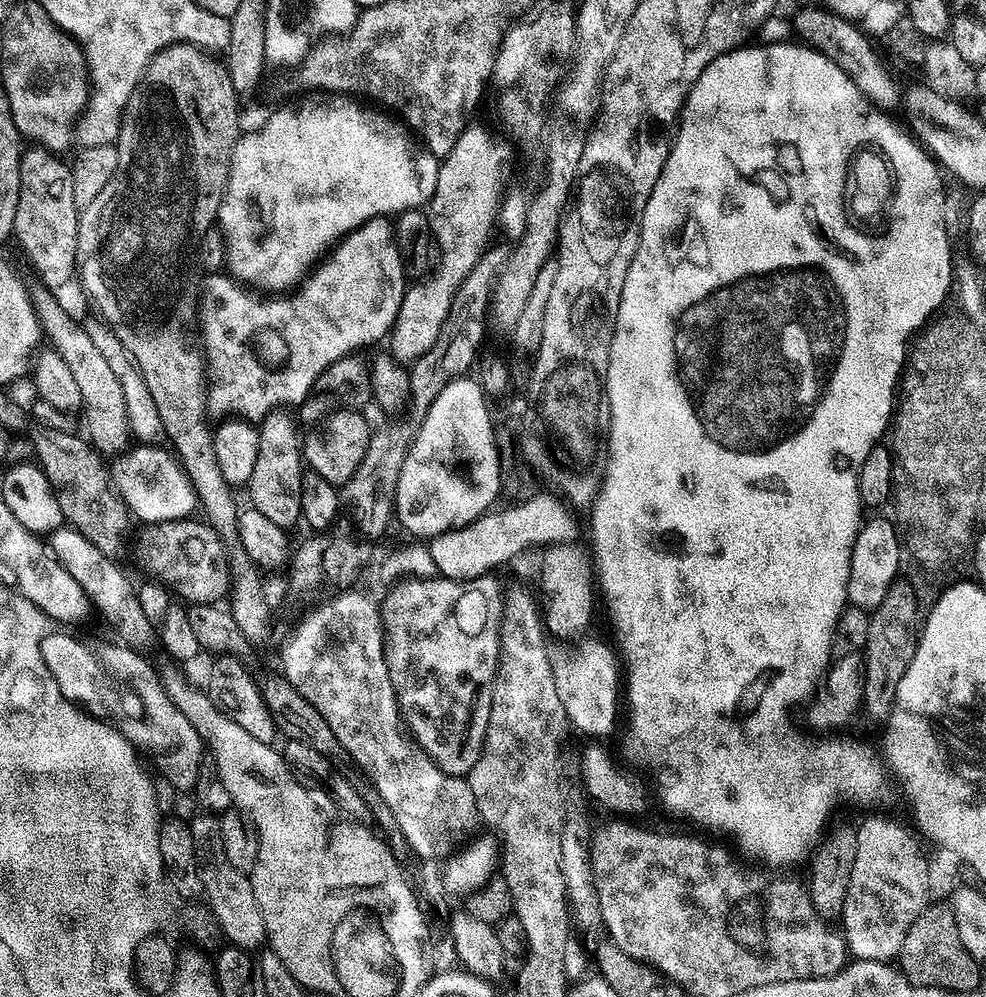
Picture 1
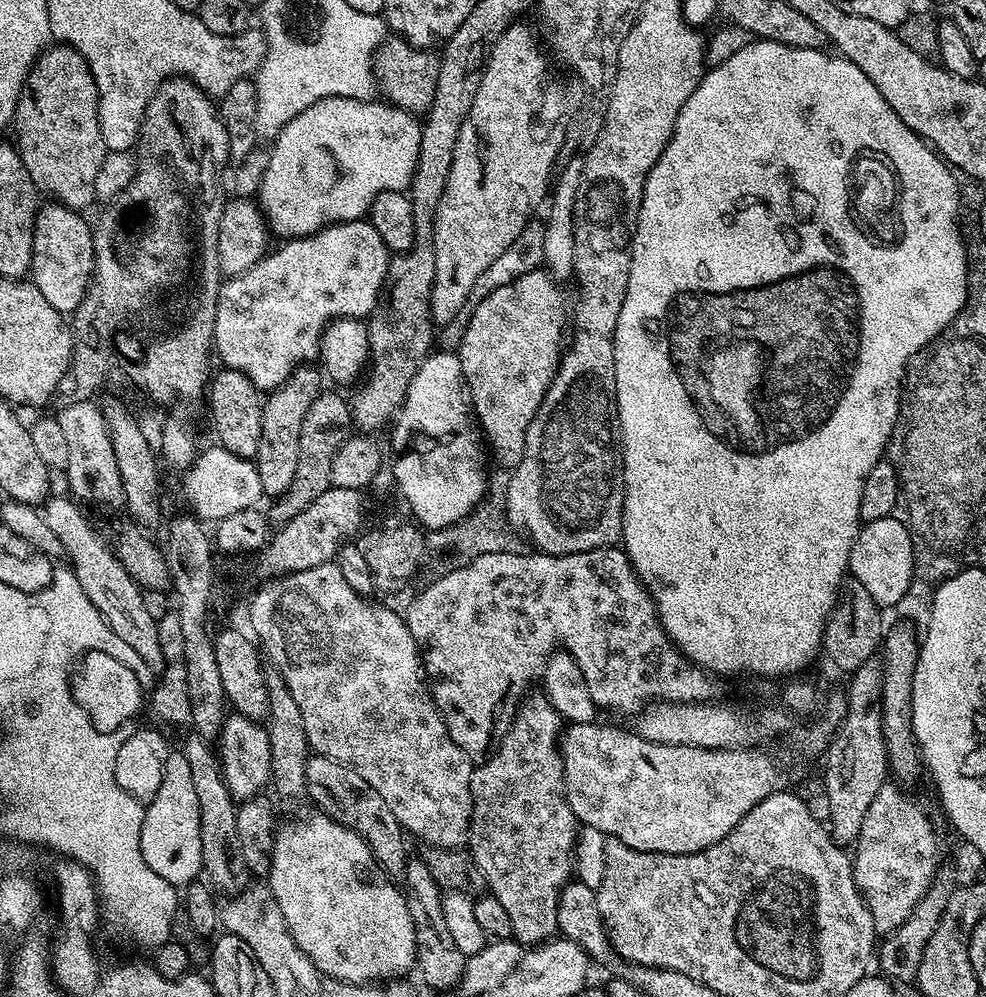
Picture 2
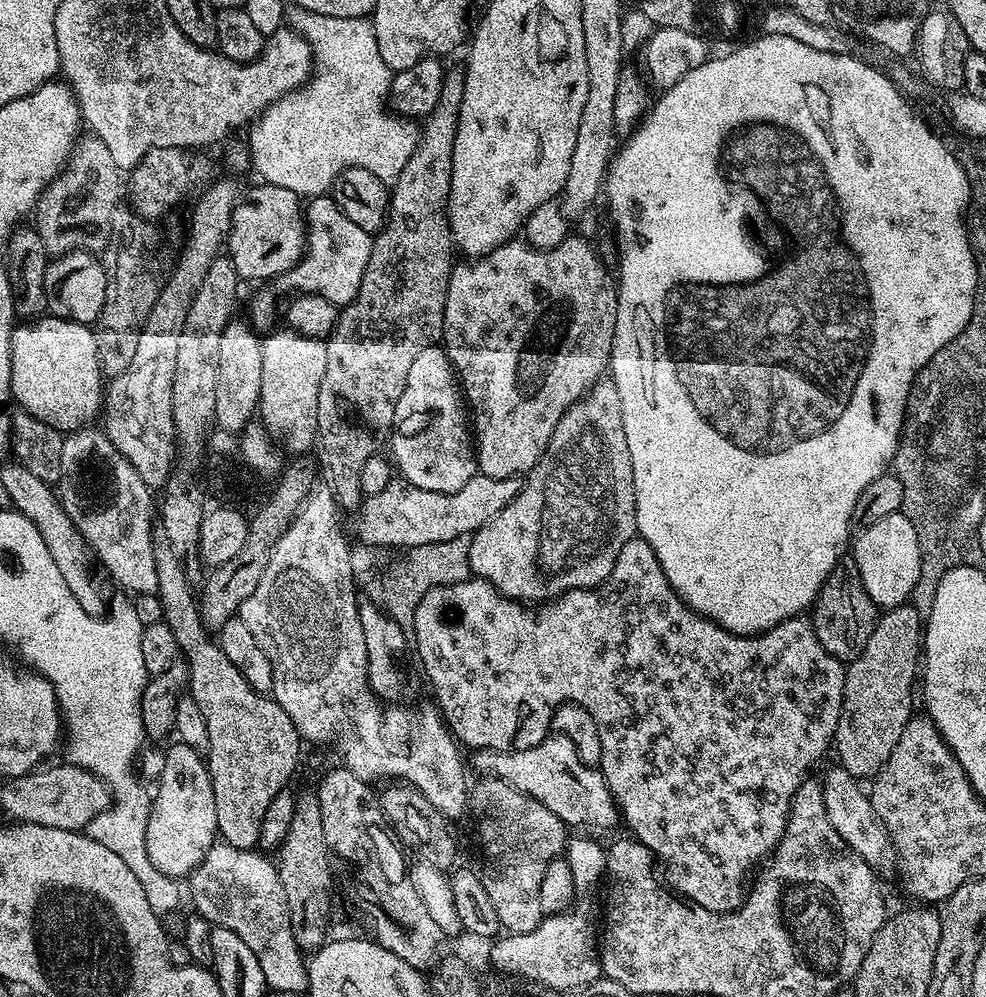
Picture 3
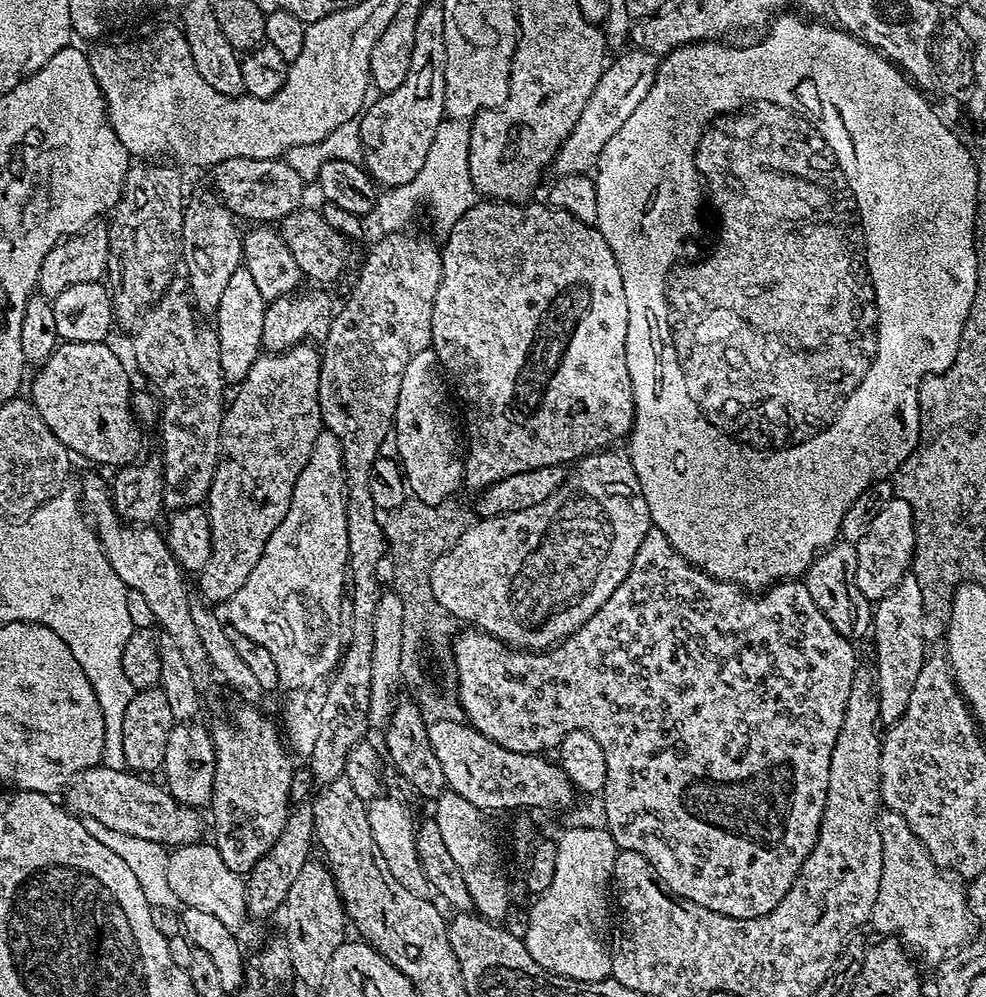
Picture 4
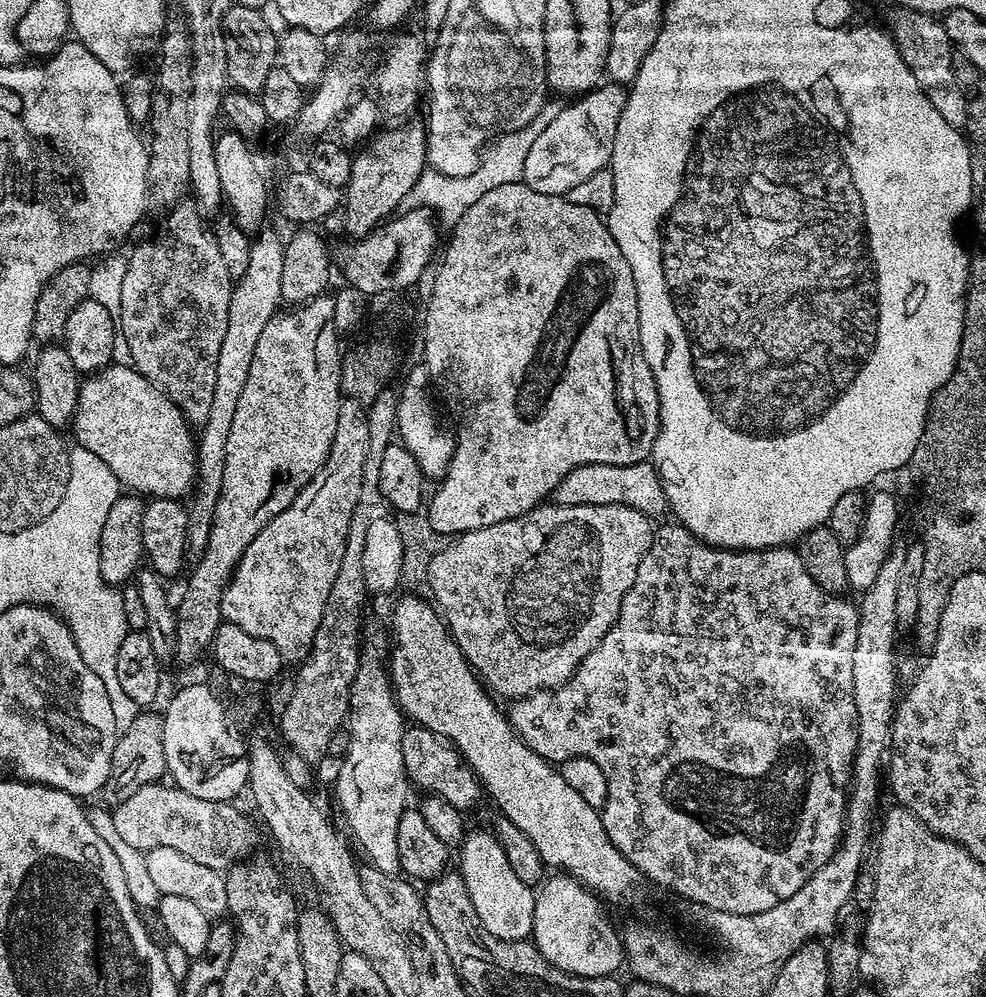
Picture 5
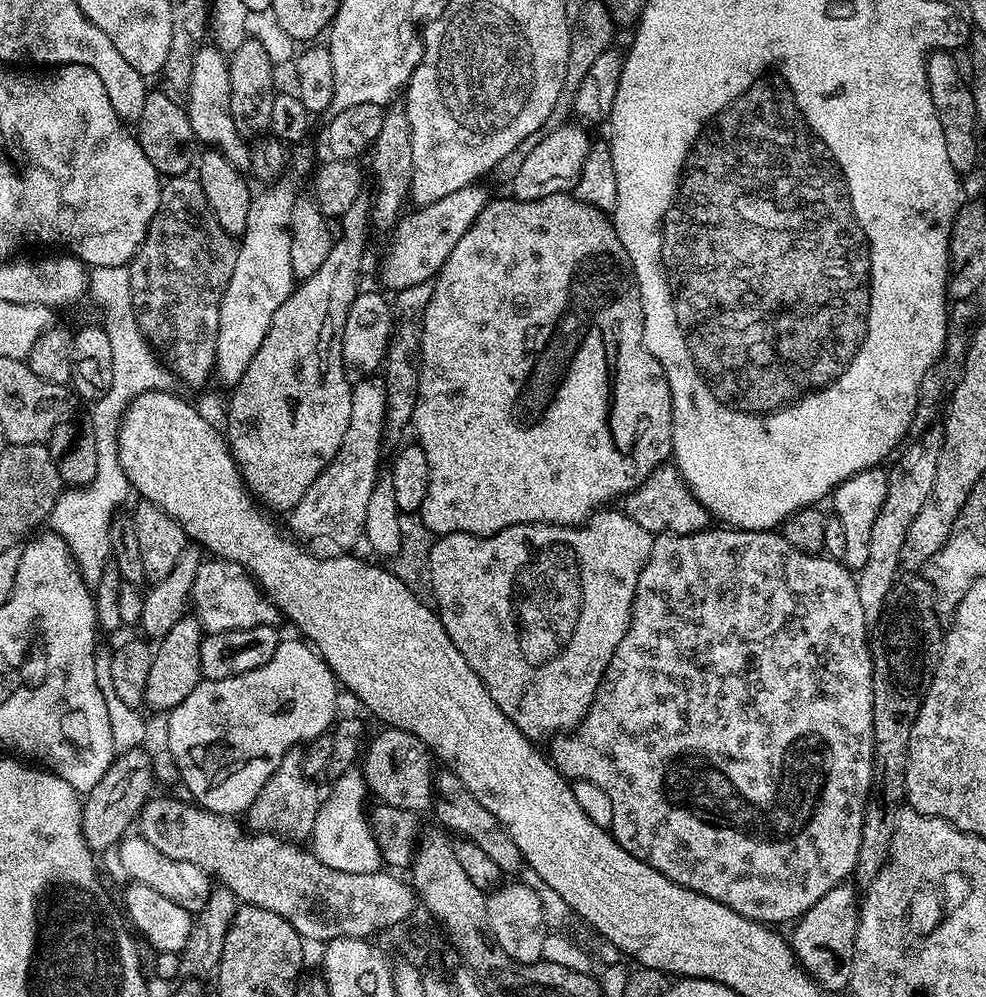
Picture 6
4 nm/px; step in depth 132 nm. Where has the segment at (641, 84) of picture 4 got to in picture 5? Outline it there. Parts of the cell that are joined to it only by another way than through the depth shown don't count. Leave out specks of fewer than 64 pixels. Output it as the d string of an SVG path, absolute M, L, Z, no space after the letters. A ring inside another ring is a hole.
M604 82L591 92L565 103L554 122L535 139L526 157L522 183L530 186L530 190L538 190L538 194L562 196L585 178L590 178L590 174L609 167L618 118L622 118L627 101L627 91L621 85Z

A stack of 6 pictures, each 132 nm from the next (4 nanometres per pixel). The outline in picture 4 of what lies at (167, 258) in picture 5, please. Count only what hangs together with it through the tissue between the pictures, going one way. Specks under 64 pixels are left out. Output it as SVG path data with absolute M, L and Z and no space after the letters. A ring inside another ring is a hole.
M178 288L169 289L167 295L161 298L151 310L145 314L144 319L140 321L135 329L136 337L132 340L132 352L136 355L136 364L144 371L149 382L153 384L155 395L158 397L160 405L160 415L158 417L158 429L160 428L160 452L164 455L162 459L162 471L164 474L164 507L168 510L179 510L182 508L194 508L203 505L208 499L208 491L214 482L214 470L220 461L220 447L222 446L222 438L220 437L220 427L222 426L222 418L224 417L224 409L226 407L226 395L224 396L224 388L226 389L226 381L222 364L219 362L219 338L215 327L200 324L201 317L198 315L195 304L191 297Z

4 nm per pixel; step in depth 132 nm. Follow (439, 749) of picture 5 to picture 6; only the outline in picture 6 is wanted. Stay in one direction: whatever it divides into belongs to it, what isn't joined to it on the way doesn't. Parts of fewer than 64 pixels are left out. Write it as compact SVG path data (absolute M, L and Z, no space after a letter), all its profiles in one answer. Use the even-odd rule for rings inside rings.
M385 727L384 732L380 732L376 737L369 739L366 744L366 751L362 756L362 771L364 774L364 782L368 785L369 793L379 803L389 804L390 806L398 806L407 812L415 812L417 814L426 813L432 807L432 797L434 795L434 757L424 743L418 738L414 738L414 734L410 734L406 730L398 730L397 728Z

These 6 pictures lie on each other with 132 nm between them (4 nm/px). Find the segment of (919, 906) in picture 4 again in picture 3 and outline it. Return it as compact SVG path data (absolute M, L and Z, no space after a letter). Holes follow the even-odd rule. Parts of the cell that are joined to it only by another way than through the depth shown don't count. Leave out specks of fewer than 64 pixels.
M833 766L822 779L824 789L824 805L828 811L830 822L834 830L846 841L847 844L853 845L857 854L861 856L871 868L883 870L883 868L893 867L894 849L892 847L892 836L886 830L882 818L872 805L871 795L867 791L860 789L861 781L852 776L842 767Z

